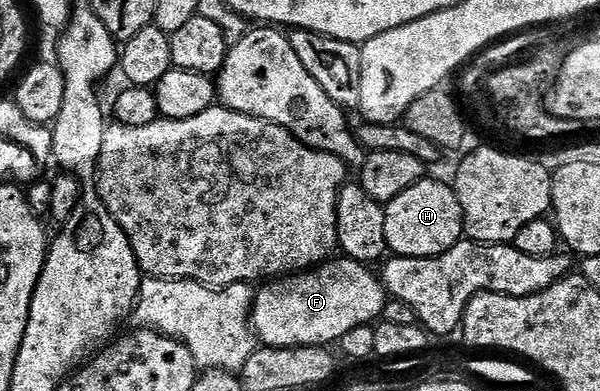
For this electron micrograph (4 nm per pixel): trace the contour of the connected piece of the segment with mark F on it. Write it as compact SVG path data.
M329 259L302 272L265 283L252 302L252 331L265 348L319 348L335 345L363 324L371 325L384 315L386 291L381 277L357 260Z

